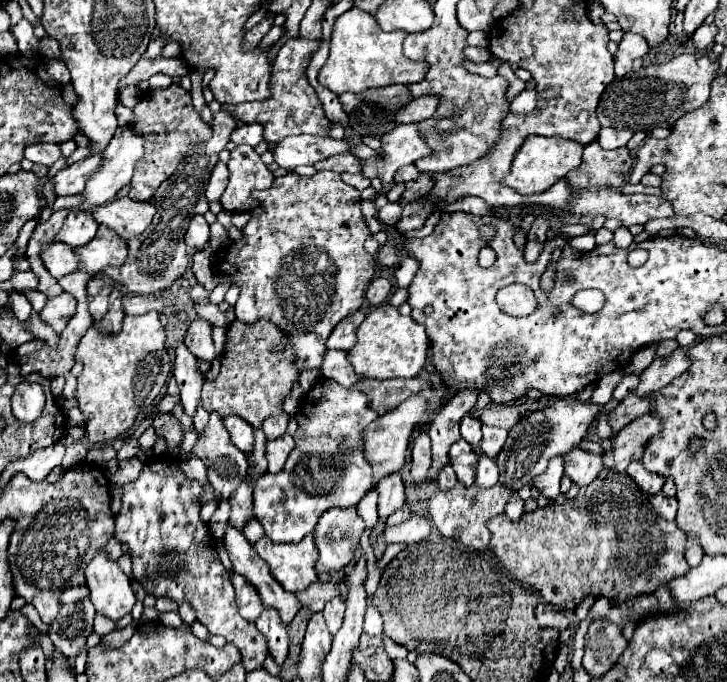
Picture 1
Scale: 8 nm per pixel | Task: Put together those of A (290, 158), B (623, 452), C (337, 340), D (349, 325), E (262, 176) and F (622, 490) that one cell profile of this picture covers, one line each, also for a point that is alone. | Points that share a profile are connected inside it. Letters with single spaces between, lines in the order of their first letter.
A
B
C D
E
F

